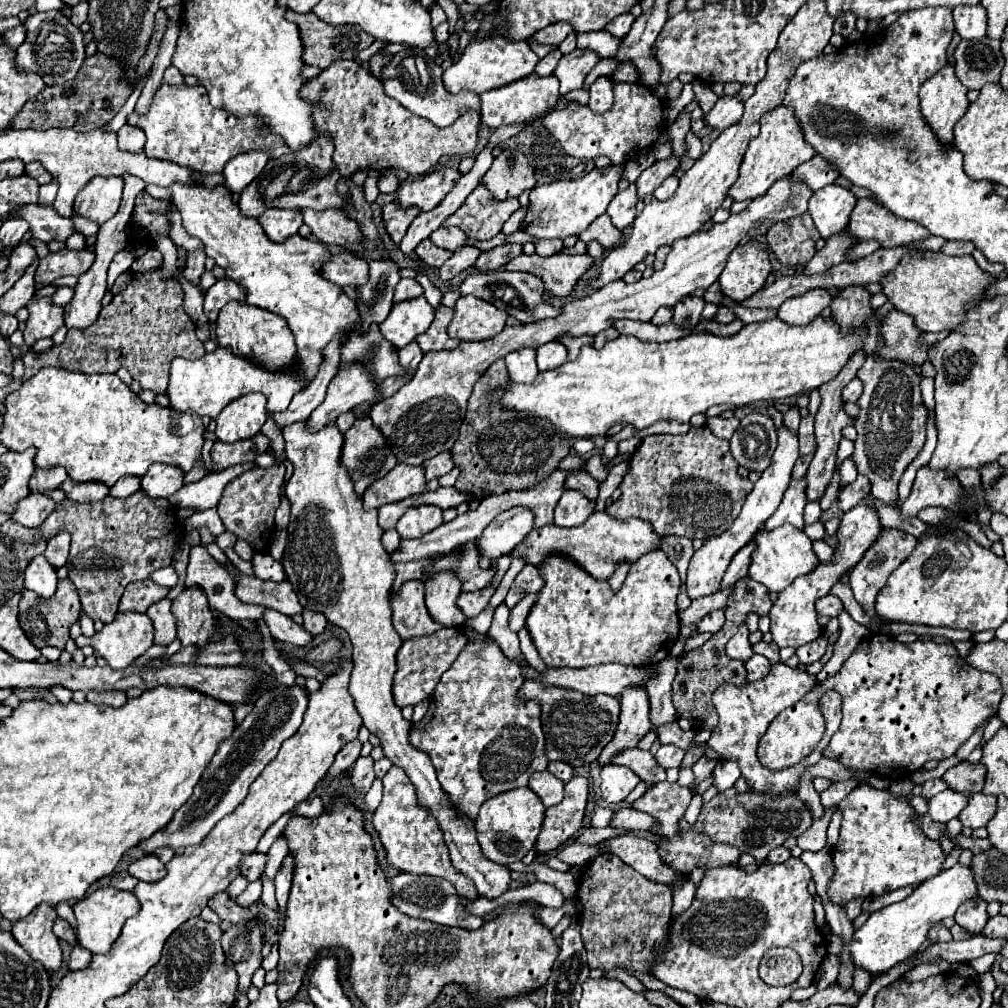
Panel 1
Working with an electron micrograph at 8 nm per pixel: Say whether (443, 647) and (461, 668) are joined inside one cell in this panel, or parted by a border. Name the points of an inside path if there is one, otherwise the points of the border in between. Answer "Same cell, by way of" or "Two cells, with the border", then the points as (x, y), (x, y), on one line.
Two cells, with the border (430, 699), (437, 684), (440, 682), (441, 676), (459, 657), (461, 650), (468, 644), (468, 641)

